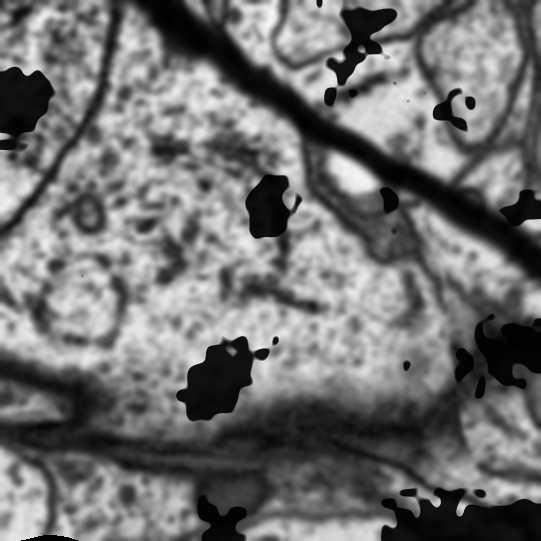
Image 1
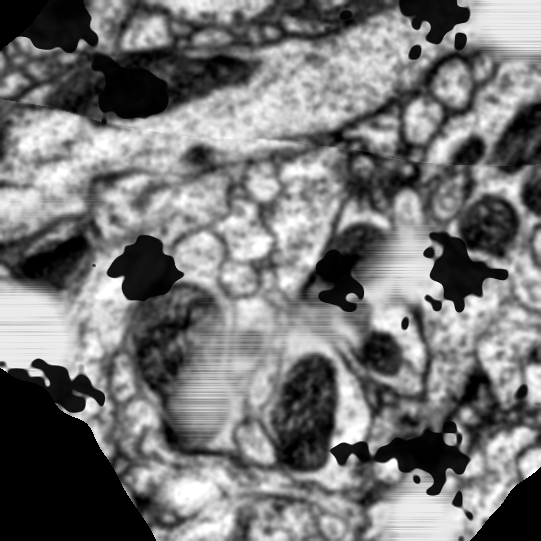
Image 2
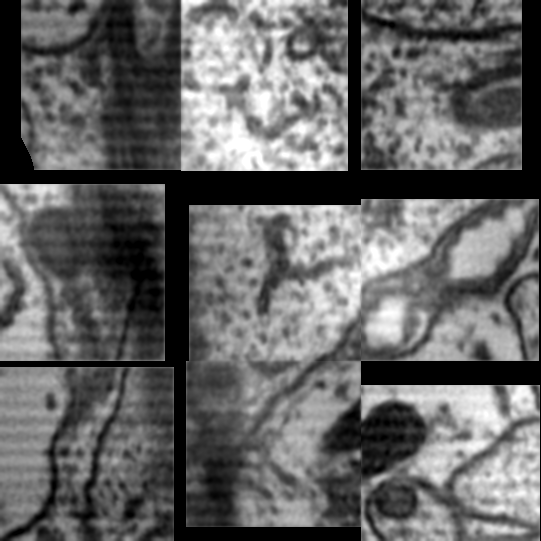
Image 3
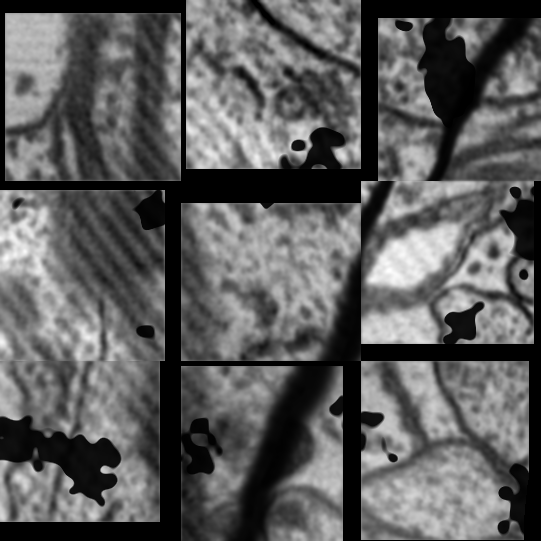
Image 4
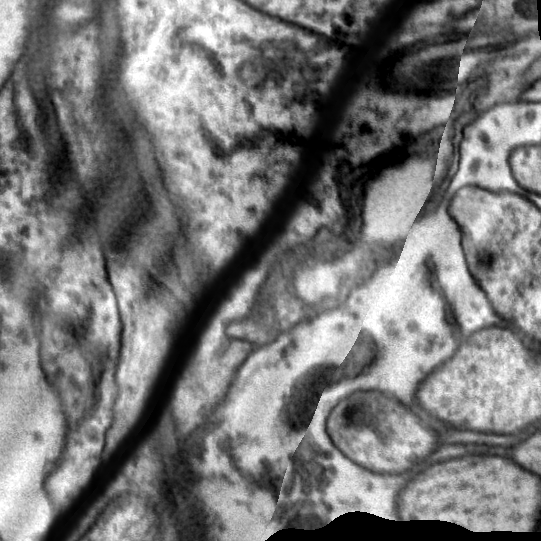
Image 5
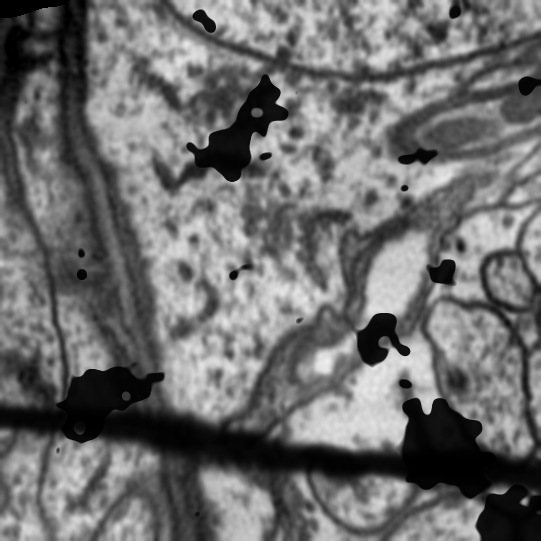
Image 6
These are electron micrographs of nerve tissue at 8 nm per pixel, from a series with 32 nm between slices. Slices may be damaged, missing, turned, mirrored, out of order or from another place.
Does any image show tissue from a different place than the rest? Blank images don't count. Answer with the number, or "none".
2

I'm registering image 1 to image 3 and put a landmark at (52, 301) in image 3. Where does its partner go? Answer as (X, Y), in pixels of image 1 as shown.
(288, 509)

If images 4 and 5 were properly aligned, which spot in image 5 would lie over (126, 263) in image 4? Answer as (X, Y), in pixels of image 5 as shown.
(120, 225)

